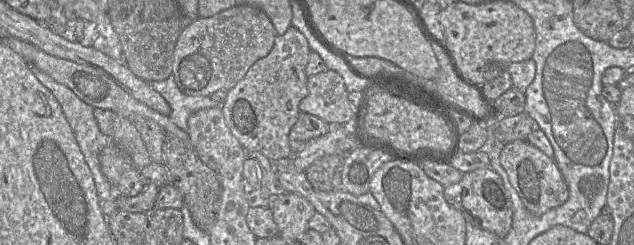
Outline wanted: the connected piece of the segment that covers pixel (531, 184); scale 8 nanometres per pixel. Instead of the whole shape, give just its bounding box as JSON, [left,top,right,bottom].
[500,140,568,216]

